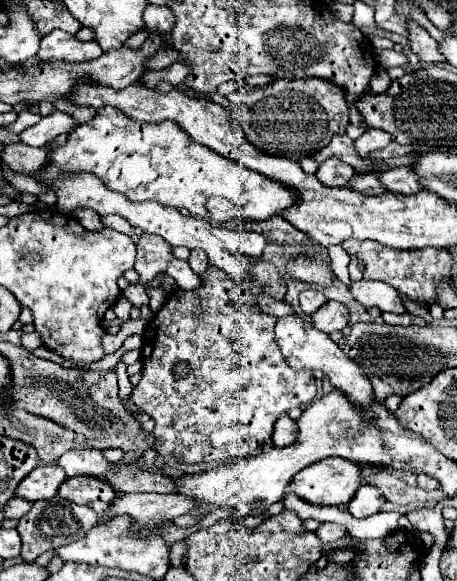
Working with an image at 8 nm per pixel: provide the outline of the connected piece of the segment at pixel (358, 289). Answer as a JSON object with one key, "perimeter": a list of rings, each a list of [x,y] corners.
{"perimeter":[[[352,281],[350,293],[364,307],[378,307],[380,311],[390,313],[406,313],[406,307],[398,297],[398,291],[394,287],[388,287],[384,281]]]}

